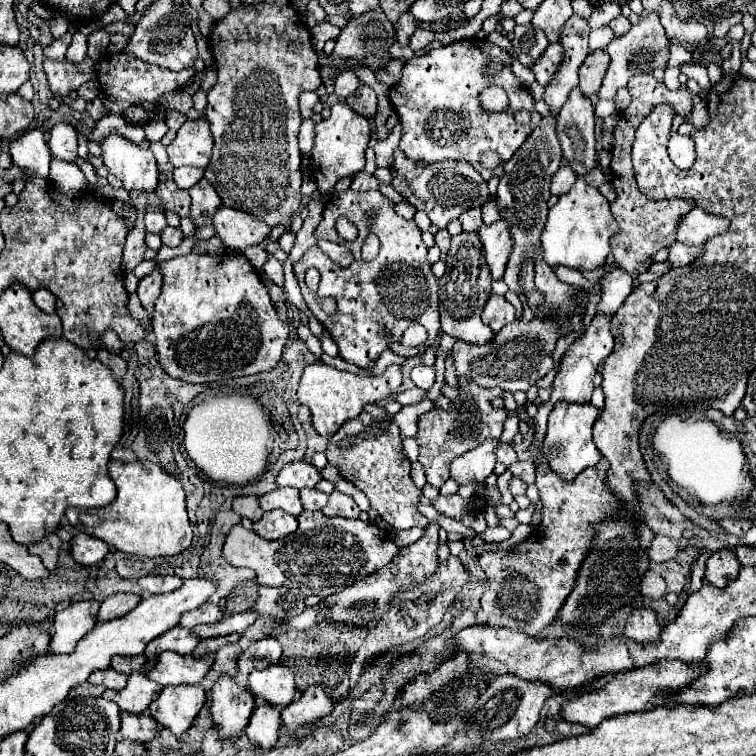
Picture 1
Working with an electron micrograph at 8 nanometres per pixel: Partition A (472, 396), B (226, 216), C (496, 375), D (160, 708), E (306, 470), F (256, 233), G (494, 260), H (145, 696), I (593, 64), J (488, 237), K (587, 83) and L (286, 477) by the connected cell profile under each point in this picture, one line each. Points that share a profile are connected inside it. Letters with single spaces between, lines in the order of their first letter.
A
B F
C
D
E L
G J
H
I K

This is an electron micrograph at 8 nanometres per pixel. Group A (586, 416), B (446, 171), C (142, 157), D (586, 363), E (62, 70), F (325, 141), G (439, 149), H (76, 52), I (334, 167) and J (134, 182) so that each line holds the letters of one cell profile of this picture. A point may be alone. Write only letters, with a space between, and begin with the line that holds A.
A
B
C J
D
E
F I
G
H

